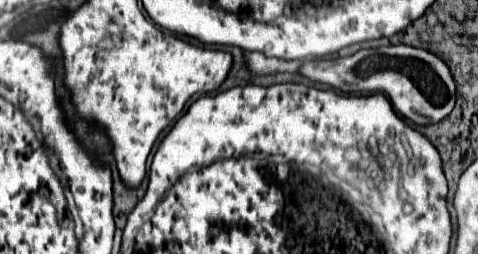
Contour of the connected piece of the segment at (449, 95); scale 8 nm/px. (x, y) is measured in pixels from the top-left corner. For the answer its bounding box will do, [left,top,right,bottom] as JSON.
[300,45,456,125]

